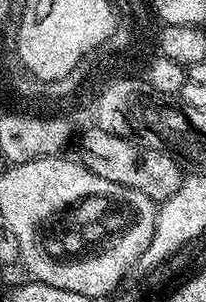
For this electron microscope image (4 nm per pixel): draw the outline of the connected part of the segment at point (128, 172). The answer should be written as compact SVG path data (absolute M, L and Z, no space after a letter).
M96 128L94 132L87 133L82 137L81 142L84 145L84 150L81 151L81 160L87 169L110 179L114 183L122 183L124 187L134 187L138 191L142 191L144 195L150 195L152 200L157 203L167 201L168 197L174 195L174 191L178 191L180 184L186 180L186 173L180 170L181 162L171 152L162 149L148 149L145 145L136 144L130 139L118 135L105 138L104 133L98 132Z

